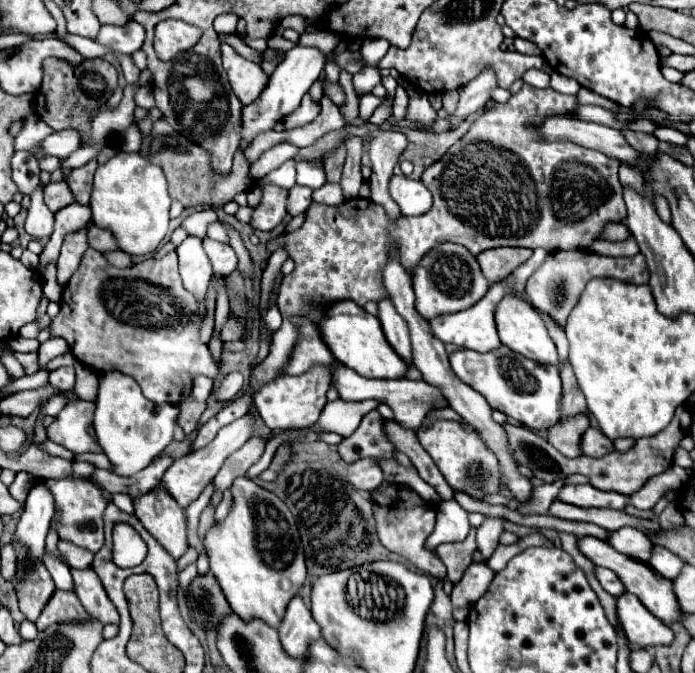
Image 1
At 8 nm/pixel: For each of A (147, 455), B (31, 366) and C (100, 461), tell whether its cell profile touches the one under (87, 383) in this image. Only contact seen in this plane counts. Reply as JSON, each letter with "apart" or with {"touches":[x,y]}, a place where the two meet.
{"A":{"touches":[97,387]},"B":"apart","C":"apart"}

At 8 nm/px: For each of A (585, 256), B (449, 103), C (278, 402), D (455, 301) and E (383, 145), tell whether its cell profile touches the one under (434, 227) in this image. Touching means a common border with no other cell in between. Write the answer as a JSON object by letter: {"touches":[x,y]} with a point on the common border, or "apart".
{"A":{"touches":[568,249]},"B":"apart","C":{"touches":[264,386]},"D":{"touches":[445,243]},"E":{"touches":[385,209]}}

